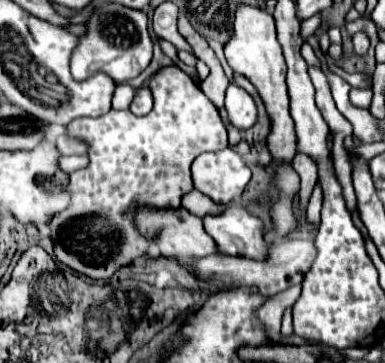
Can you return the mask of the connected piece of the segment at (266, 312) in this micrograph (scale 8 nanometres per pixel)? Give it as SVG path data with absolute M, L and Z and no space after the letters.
M294 286L294 288L288 288L286 292L280 292L278 296L272 296L272 298L268 298L268 300L264 300L264 304L256 310L258 322L260 322L260 326L264 328L264 334L266 334L270 340L274 340L274 342L286 342L286 344L296 344L296 346L310 344L308 340L302 340L302 338L296 336L296 334L284 336L284 334L280 332L282 312L284 312L286 306L292 306L298 296L300 296L300 286Z

